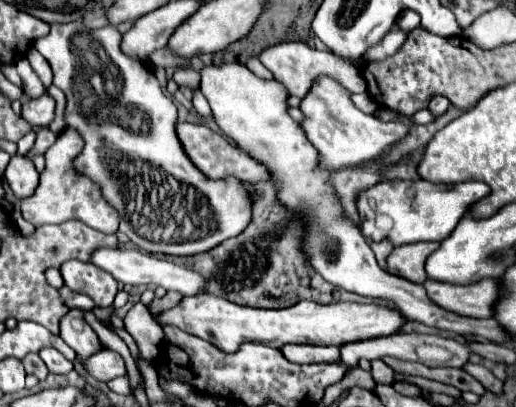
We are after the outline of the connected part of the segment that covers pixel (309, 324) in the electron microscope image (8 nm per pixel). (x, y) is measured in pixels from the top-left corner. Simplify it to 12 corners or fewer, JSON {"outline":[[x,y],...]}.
{"outline":[[207,292],[153,316],[225,352],[243,342],[343,346],[395,334],[357,302],[265,310]]}

